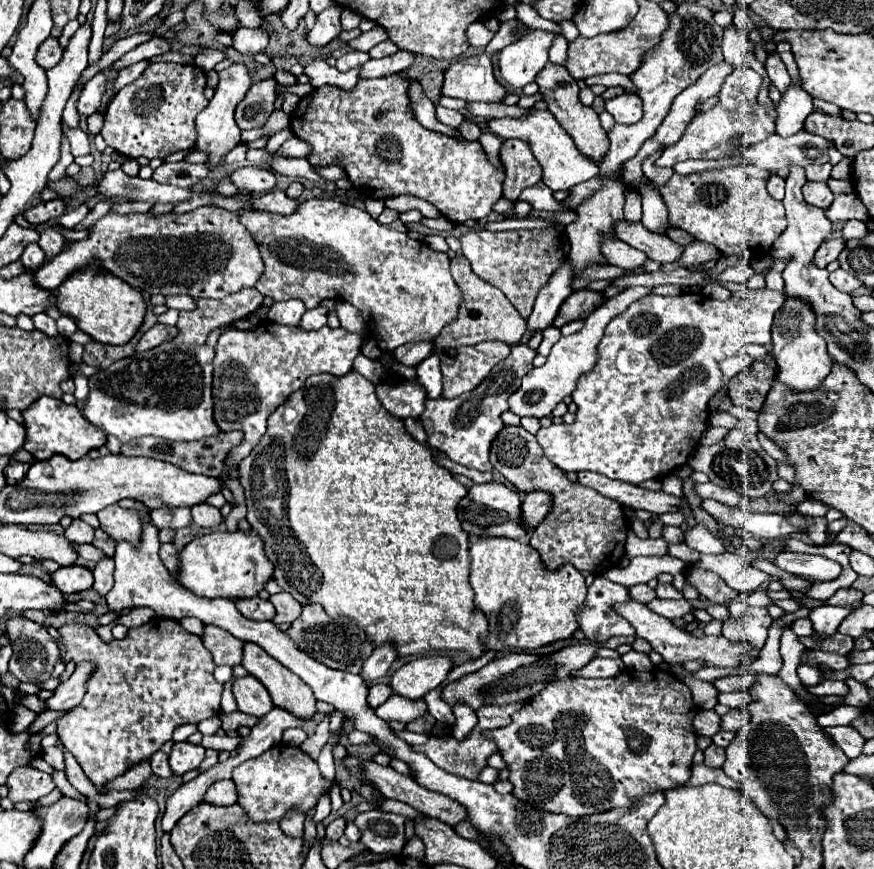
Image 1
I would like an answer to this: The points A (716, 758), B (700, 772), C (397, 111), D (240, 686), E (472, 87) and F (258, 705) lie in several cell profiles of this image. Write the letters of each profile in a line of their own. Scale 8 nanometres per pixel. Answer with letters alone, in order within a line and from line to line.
A
B
C
D F
E

